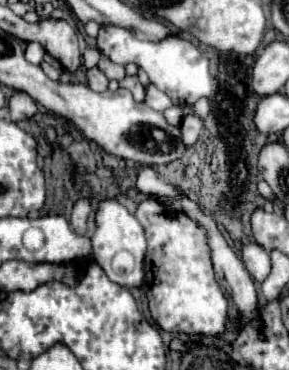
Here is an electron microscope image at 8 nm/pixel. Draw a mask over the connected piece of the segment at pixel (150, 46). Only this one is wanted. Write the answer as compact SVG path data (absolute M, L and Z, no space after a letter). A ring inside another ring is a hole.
M102 25L96 41L100 53L104 53L110 61L118 65L126 65L126 63L138 65L148 73L152 85L156 85L162 93L166 93L172 101L176 101L182 107L194 105L200 97L210 97L216 87L216 81L208 69L206 55L184 35L168 35L160 41L144 41L134 37L134 31L126 27Z

